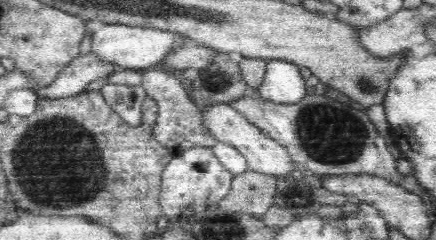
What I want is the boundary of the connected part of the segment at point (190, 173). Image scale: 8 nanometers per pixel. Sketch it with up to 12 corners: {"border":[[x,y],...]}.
{"border":[[212,147],[172,155],[160,205],[216,206],[234,173]]}

